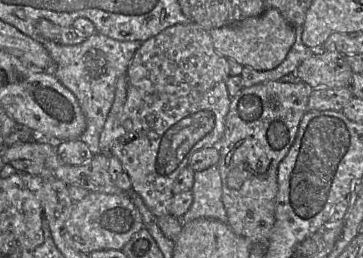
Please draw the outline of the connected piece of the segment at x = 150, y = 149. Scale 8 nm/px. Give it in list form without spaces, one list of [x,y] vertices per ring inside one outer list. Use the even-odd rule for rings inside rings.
[[[189,21],[189,23],[176,24],[168,27],[156,36],[142,42],[140,47],[136,50],[125,74],[128,78],[127,99],[119,117],[118,126],[113,132],[113,142],[111,144],[110,155],[113,155],[120,160],[124,170],[130,178],[132,184],[131,191],[137,193],[142,198],[145,205],[157,219],[161,216],[170,214],[170,206],[174,195],[174,181],[185,167],[189,167],[188,163],[192,155],[202,148],[213,147],[220,141],[224,134],[225,118],[231,103],[231,96],[228,93],[226,85],[228,78],[231,76],[229,61],[226,57],[216,52],[209,32],[195,22]]]

